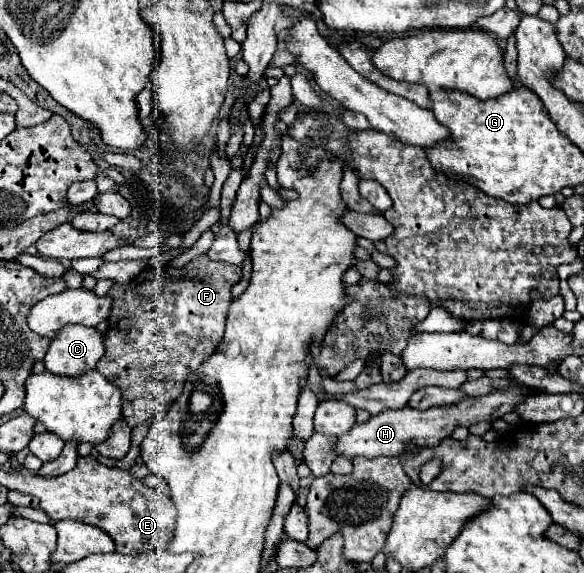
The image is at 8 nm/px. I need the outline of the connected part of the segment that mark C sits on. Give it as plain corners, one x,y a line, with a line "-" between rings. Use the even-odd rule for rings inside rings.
65,324
49,344
43,358
45,368
59,376
79,376
95,368
103,356
103,334
95,328
83,328
81,324

